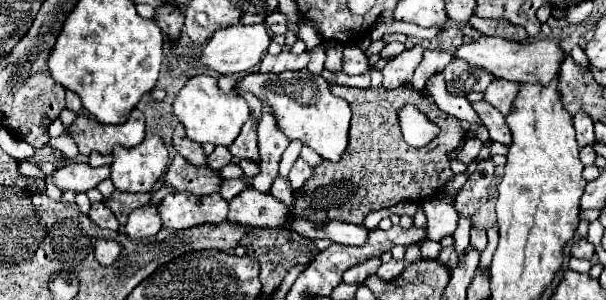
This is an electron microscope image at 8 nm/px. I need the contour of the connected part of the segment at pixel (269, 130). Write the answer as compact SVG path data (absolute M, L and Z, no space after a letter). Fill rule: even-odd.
M268 105L262 107L262 119L258 123L258 153L260 153L260 173L252 177L252 187L258 191L270 191L272 181L278 175L278 165L290 139L276 127L272 111Z

